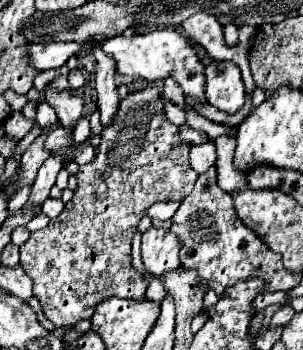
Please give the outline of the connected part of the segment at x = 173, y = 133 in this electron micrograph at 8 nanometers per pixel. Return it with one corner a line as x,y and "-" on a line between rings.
157,87
131,91
125,99
121,99
113,123
101,131
101,143
95,149
95,159
79,167
79,187
75,189
73,199
65,205
63,215
51,219
45,229
31,233
31,237
19,247
21,265
33,279
33,295
39,299
45,317
53,325
69,327
81,319
91,319
95,305
109,297
145,297
149,281
131,265
131,239
139,219
153,203
183,199
193,191
199,173
195,173
189,165
189,149
191,145
179,137
179,127
167,121
163,95

